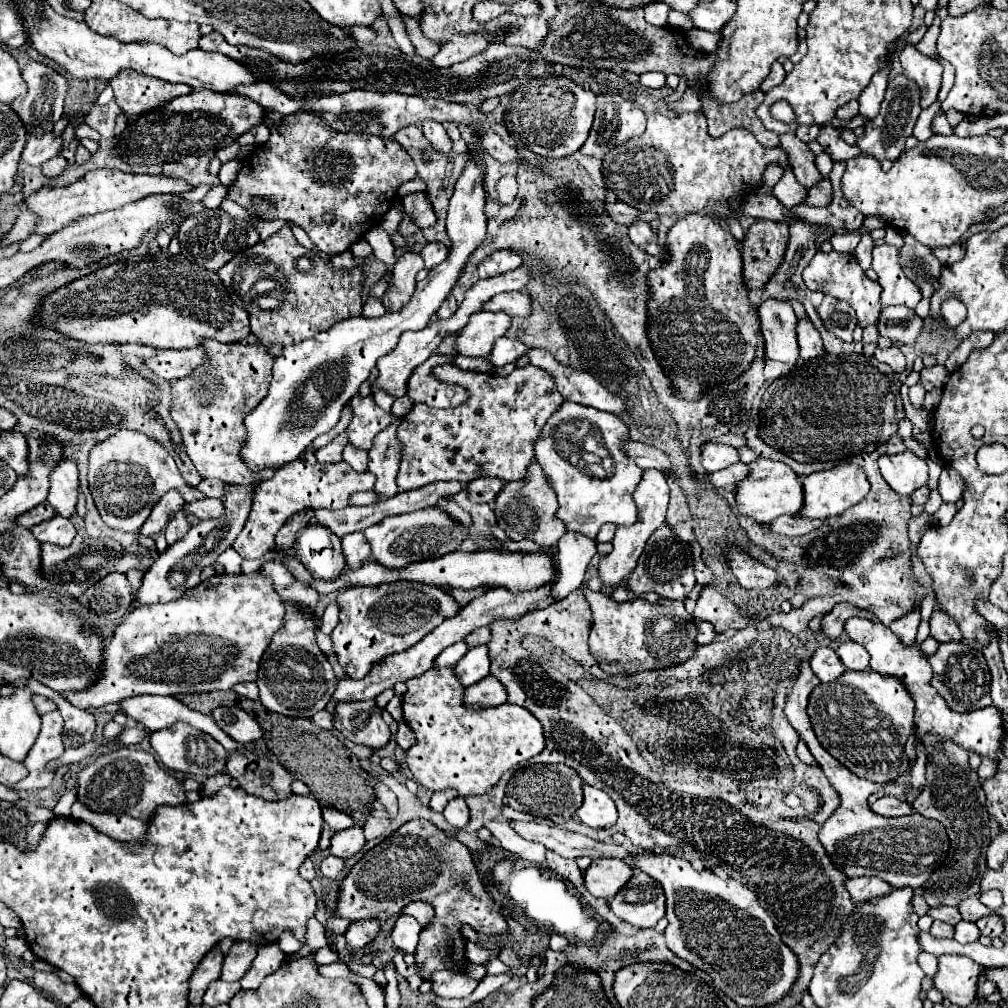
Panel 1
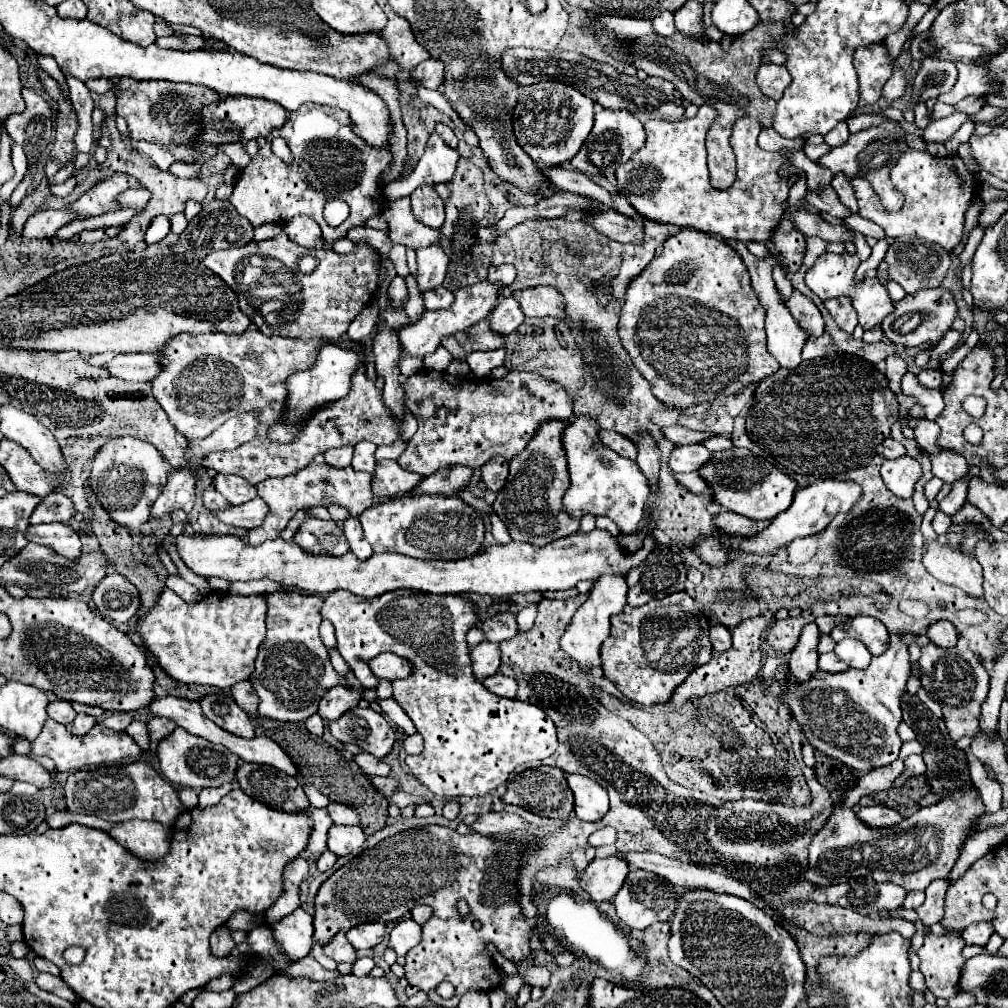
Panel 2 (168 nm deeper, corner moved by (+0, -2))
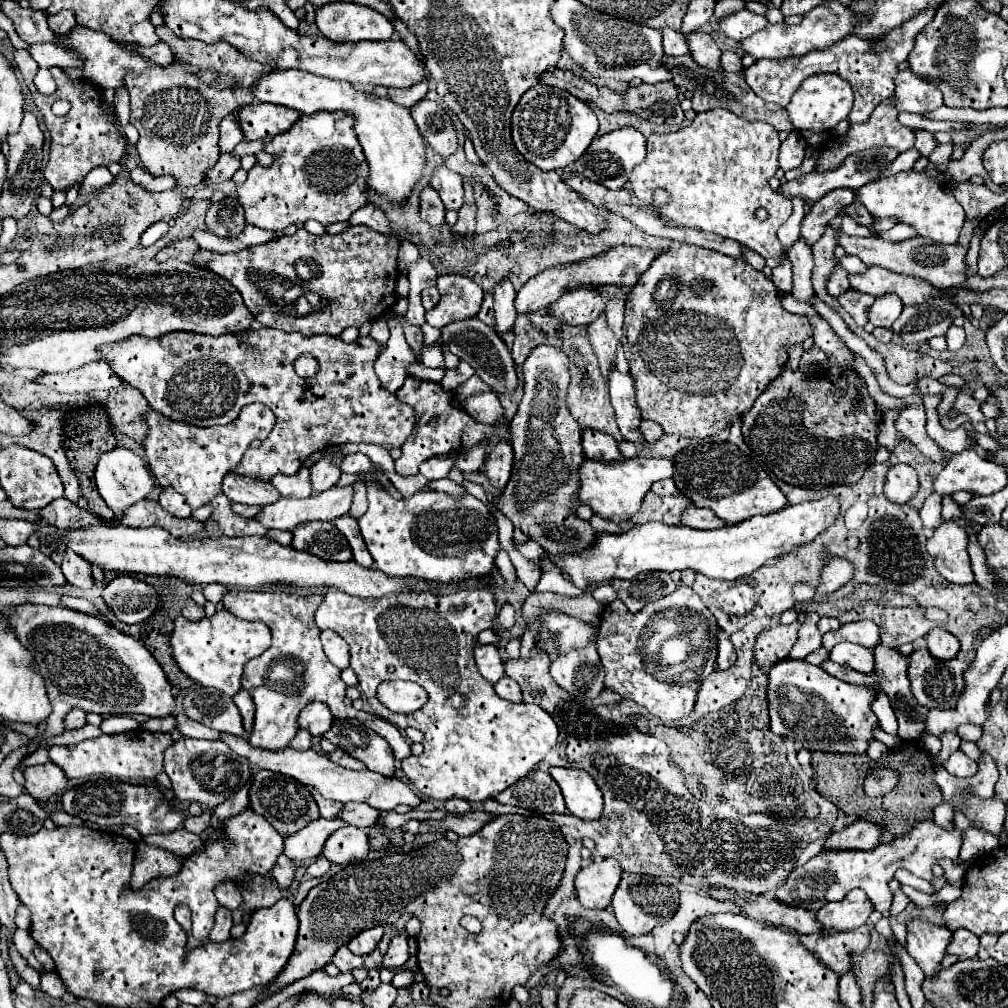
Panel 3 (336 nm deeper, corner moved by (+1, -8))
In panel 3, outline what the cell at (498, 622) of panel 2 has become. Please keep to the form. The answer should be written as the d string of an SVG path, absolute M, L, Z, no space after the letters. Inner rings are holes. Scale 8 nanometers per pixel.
M504 605L496 619L498 619L500 629L506 629L506 631L512 629L512 625L514 625L514 609L512 609L512 605Z

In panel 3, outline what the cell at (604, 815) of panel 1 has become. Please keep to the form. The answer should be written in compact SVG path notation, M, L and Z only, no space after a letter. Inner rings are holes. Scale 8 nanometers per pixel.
M552 767L550 775L562 789L568 813L584 821L596 821L602 817L602 791L586 771Z

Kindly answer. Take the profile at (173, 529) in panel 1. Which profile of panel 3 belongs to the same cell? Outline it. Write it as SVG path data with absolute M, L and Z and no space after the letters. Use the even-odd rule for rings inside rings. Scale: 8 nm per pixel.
M162 489L160 505L174 517L190 517L190 513L192 513L186 499L180 493L176 493L174 489Z

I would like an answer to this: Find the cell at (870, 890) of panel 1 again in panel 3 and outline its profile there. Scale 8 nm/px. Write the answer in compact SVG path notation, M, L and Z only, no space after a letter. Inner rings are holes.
M852 889L842 901L826 903L816 917L826 929L834 931L850 931L860 925L864 925L874 911L874 905L870 903L868 895L862 889Z

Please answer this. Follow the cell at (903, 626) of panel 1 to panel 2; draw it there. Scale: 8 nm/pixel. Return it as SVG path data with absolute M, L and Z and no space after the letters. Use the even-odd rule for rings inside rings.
M891 633L891 645L889 649L875 657L869 665L869 669L849 669L843 673L827 673L827 671L815 671L809 681L805 683L787 683L781 695L781 701L791 711L793 719L799 723L801 731L805 733L807 741L815 747L815 751L821 751L829 757L835 757L837 761L843 761L845 765L851 765L851 769L857 769L861 773L867 773L875 767L889 765L897 759L901 749L901 739L897 735L897 725L901 723L901 701L899 697L905 691L907 679L911 675L909 665L909 651L907 645L901 641L899 633Z

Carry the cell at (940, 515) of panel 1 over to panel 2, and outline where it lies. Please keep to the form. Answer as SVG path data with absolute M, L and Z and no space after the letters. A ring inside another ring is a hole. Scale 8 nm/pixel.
M937 511L937 515L935 515L935 519L932 521L932 526L937 535L947 535L947 545L941 545L937 539L935 539L933 543L929 543L929 545L927 545L927 551L925 551L925 555L923 555L923 565L925 565L925 569L927 569L935 579L939 579L939 581L943 581L943 583L949 583L949 585L955 585L955 587L961 587L965 593L969 593L969 595L973 595L973 597L981 597L981 595L983 595L983 589L981 589L983 577L981 577L979 561L975 561L975 557L973 557L971 553L965 553L965 551L961 549L961 541L963 541L965 537L969 537L969 535L975 535L975 533L977 533L977 527L971 523L963 533L953 533L950 529L951 524L952 520L949 515Z

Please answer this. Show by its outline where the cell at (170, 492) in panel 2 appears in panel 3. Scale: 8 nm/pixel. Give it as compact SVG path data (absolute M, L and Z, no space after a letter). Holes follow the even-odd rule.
M246 405L232 423L218 427L178 423L158 411L150 411L146 415L146 423L148 437L144 441L144 453L156 481L160 487L174 487L174 491L186 497L192 509L198 509L220 493L222 477L242 459L252 441L264 441L268 437L276 419L266 405Z

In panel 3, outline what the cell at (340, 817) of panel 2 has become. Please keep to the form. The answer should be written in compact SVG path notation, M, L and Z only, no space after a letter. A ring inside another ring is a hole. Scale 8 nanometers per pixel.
M346 803L342 807L342 811L338 813L338 817L342 821L346 821L348 825L364 829L364 827L370 827L370 825L374 825L378 821L380 811L368 807L366 803Z

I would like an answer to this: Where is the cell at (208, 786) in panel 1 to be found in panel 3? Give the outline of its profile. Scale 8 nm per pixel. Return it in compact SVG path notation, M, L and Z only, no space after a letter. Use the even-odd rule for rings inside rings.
M212 809L202 811L202 813L196 815L196 817L188 815L188 817L184 819L184 829L190 831L190 833L198 833L198 835L200 835L204 829L210 827L210 819L212 819Z

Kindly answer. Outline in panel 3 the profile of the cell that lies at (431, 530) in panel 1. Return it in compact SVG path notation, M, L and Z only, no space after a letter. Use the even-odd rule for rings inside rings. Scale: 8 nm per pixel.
M364 473L368 489L368 511L358 519L360 533L366 541L366 547L374 559L374 569L380 569L394 577L420 577L426 581L442 583L462 583L468 577L484 577L494 569L494 557L500 551L496 521L488 513L486 505L472 495L452 497L440 491L420 491L410 499L394 499L380 487L374 473Z

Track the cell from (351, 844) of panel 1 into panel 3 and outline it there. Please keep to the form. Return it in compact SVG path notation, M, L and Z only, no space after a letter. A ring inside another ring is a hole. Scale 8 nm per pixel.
M346 825L326 841L322 855L330 863L354 863L362 861L368 855L368 835L364 829Z

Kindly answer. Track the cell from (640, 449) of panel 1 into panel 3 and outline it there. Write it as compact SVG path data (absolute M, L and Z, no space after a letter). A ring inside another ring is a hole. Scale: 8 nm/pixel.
M582 431L582 449L588 459L594 461L618 461L624 459L624 455L618 449L618 443L612 435L600 433L600 431Z

